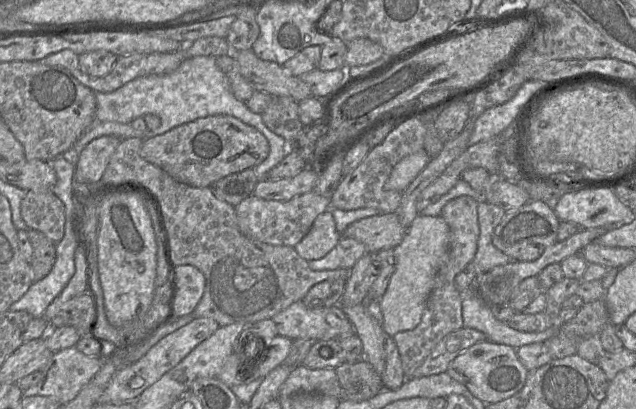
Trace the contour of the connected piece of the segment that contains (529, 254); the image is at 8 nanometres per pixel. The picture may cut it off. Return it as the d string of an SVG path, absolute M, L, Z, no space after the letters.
M530 200L516 210L505 211L501 222L492 234L493 245L512 261L528 262L538 259L544 250L555 244L560 220L549 203Z

